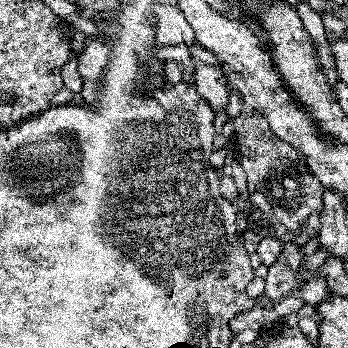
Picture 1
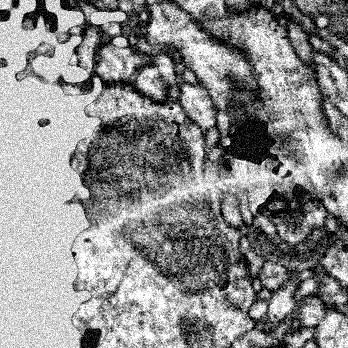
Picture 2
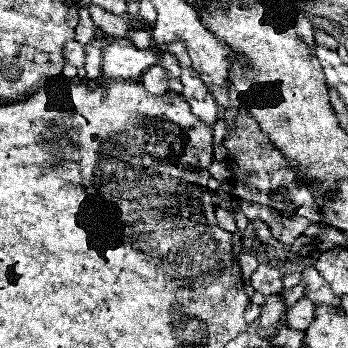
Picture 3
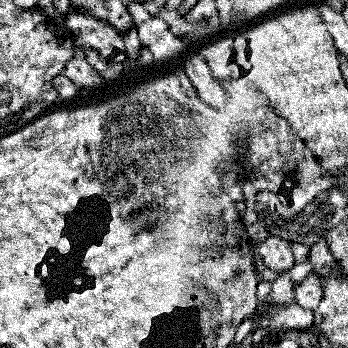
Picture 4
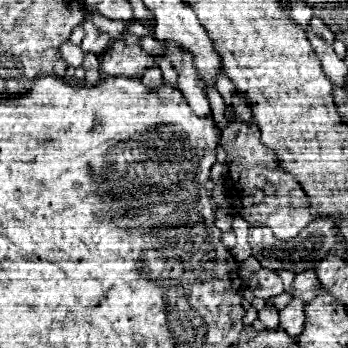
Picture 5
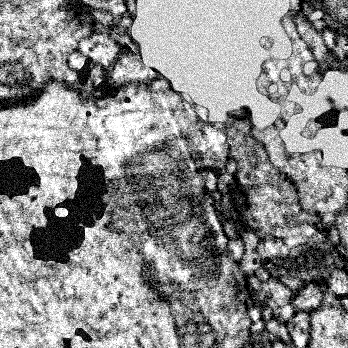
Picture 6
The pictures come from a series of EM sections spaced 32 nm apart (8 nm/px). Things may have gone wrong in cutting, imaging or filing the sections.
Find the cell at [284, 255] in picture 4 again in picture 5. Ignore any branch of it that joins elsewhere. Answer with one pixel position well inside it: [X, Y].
[265, 284]

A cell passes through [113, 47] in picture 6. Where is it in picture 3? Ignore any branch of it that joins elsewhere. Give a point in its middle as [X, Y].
[86, 32]

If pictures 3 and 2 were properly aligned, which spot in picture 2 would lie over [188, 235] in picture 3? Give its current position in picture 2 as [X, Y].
[194, 233]

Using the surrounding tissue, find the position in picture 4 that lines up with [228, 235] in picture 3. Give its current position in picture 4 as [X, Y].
[235, 202]

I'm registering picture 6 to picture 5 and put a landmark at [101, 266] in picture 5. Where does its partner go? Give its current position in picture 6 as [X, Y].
[110, 275]

